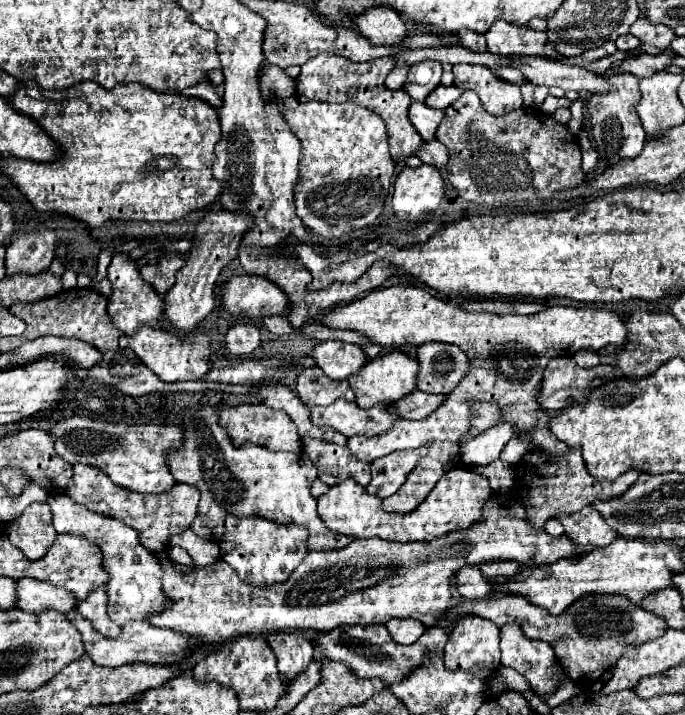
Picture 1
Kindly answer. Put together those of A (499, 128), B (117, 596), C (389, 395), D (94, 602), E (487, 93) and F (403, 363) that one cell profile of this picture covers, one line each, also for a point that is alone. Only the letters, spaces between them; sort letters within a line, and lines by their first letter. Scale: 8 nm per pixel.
A
B
C F
D
E

